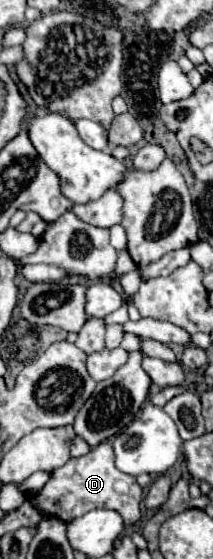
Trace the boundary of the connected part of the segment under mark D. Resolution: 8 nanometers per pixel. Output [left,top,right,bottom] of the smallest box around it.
[34,442,140,522]

